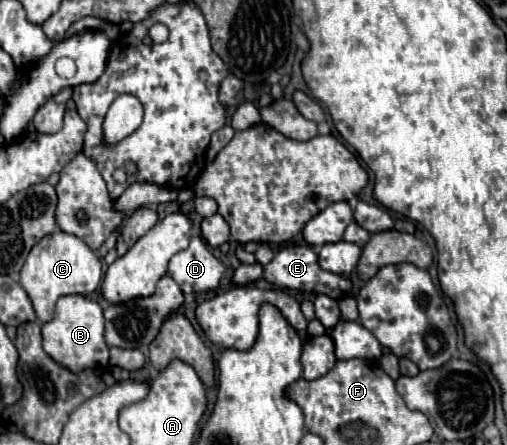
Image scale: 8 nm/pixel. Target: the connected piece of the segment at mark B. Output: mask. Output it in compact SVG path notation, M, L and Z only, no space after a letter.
M66 295L56 303L54 319L42 323L42 347L62 367L72 373L84 369L106 367L109 362L109 347L104 339L104 315L102 307L88 297Z

